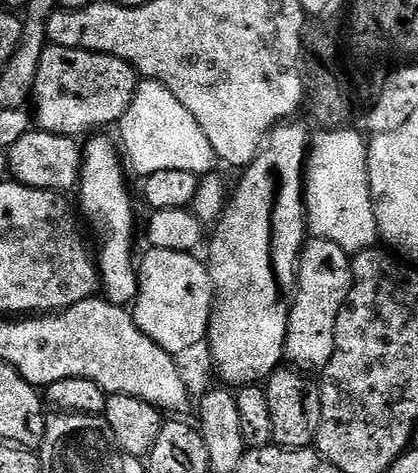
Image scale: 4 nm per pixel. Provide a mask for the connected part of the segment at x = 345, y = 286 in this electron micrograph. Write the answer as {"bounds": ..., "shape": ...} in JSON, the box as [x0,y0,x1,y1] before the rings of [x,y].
{"bounds":[284,238,352,372],"shape":[[[312,238],[305,241],[298,263],[298,289],[294,294],[296,302],[294,298],[288,312],[288,339],[284,345],[284,353],[289,363],[295,364],[304,372],[309,372],[308,370],[323,371],[334,352],[334,328],[338,320],[338,312],[344,307],[351,287],[352,258],[349,254],[330,240]]]}

